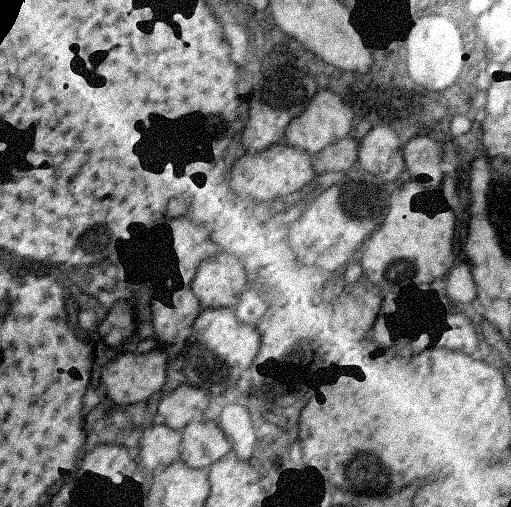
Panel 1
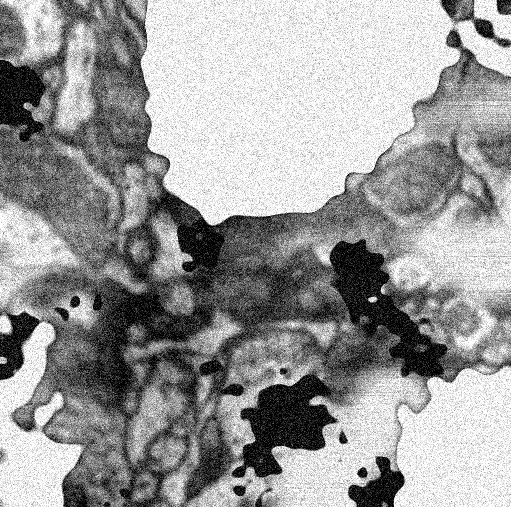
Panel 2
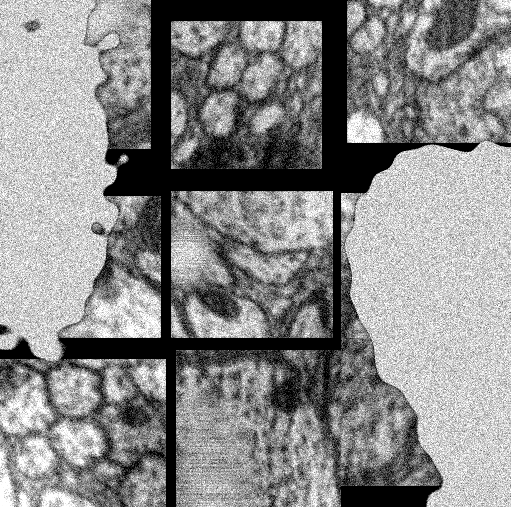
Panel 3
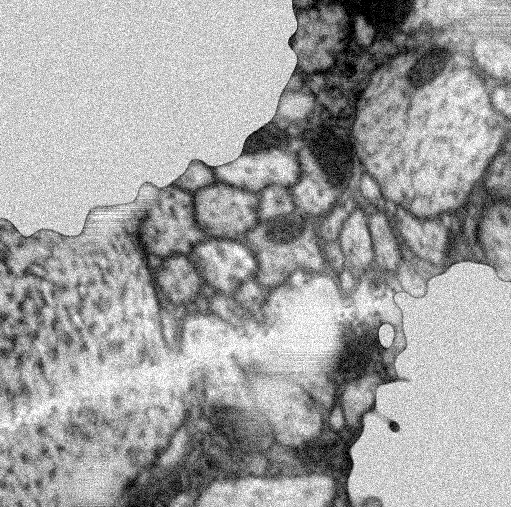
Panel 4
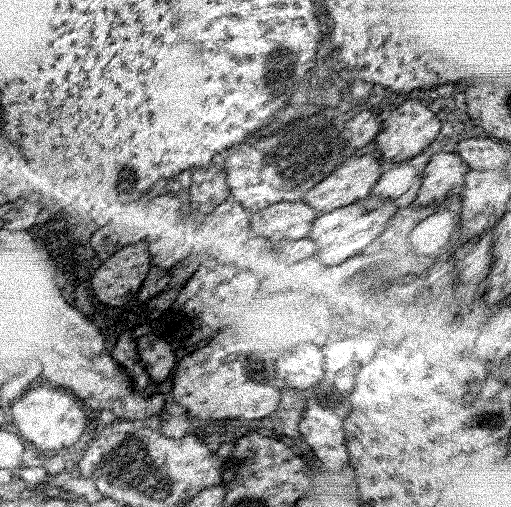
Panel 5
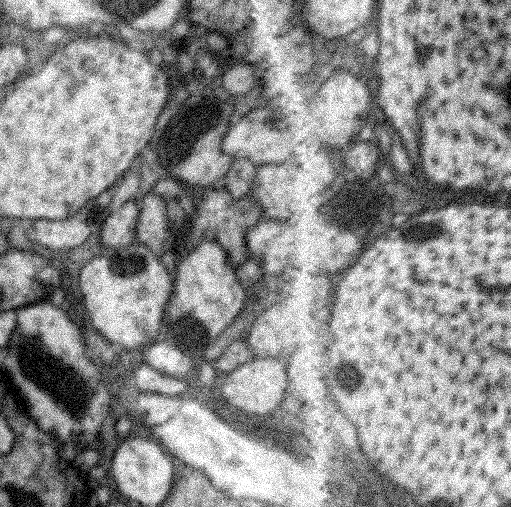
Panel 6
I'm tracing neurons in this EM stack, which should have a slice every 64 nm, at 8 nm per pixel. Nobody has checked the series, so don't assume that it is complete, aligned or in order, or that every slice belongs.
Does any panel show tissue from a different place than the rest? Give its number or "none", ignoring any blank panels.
2

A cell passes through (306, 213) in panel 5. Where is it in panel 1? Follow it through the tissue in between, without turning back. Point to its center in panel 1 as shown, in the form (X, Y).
(218, 283)

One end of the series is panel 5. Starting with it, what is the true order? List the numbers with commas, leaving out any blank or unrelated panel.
5, 6, 3, 4, 1

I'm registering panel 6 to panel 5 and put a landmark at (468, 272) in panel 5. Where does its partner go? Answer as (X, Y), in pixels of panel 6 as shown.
(213, 43)

